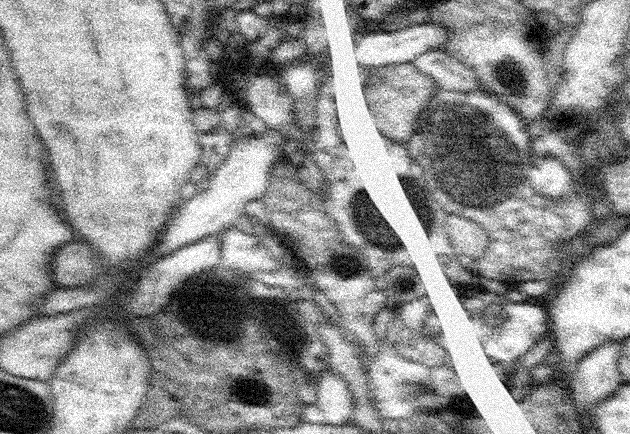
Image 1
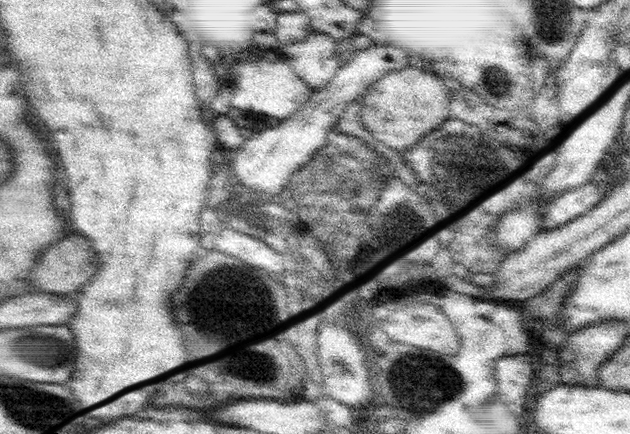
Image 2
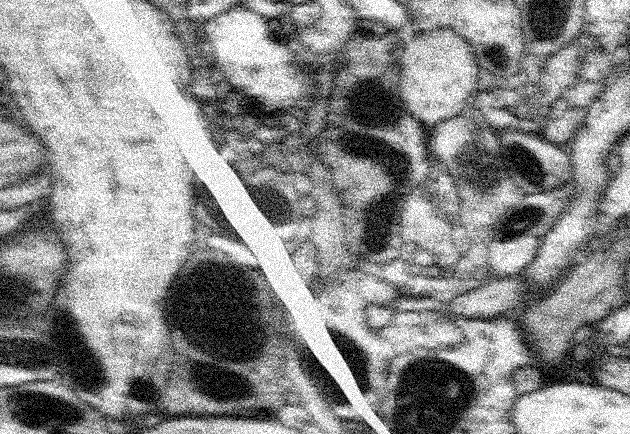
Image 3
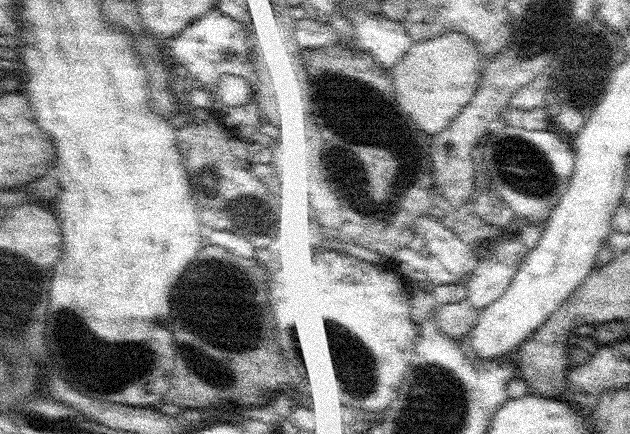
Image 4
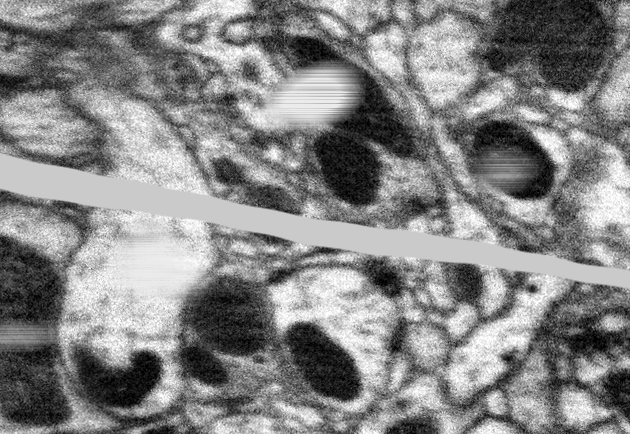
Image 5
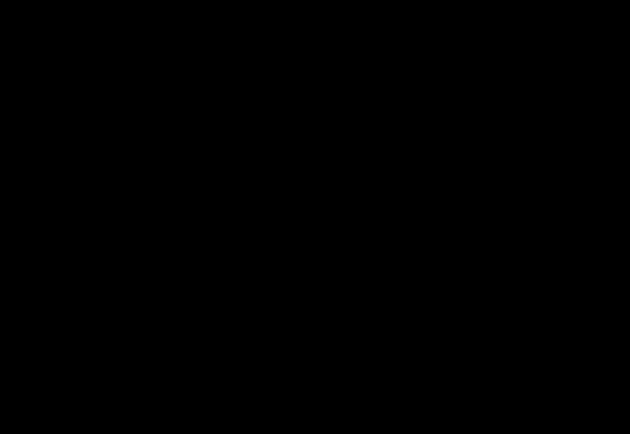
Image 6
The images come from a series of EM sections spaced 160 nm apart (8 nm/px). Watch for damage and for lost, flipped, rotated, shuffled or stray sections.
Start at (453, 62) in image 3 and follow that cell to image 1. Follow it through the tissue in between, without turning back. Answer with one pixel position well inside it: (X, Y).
(395, 96)

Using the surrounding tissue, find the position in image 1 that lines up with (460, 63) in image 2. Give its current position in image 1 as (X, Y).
(467, 50)

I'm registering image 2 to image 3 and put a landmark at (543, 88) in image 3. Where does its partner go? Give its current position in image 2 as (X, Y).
(546, 105)

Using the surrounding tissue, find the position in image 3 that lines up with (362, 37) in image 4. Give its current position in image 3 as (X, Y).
(377, 20)

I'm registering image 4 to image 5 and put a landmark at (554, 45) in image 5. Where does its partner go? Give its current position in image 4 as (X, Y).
(566, 54)

